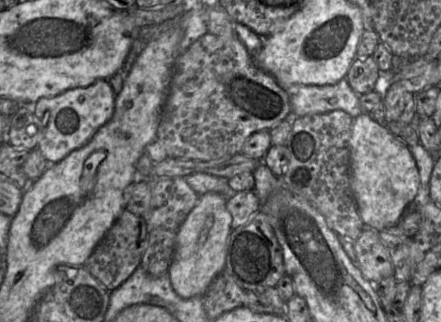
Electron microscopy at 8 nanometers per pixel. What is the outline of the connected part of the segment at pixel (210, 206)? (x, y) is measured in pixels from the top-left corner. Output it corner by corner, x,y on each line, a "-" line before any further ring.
215,192
199,196
195,207
177,230
175,252
167,272
174,291
183,299
203,296
211,282
225,270
232,231
232,216
226,206
228,198

